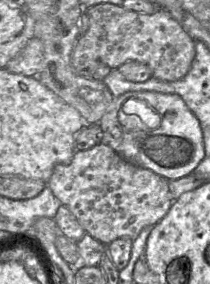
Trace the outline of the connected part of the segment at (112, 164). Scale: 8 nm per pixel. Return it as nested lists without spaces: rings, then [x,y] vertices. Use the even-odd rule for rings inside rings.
[[[105,143],[98,144],[89,150],[75,151],[68,163],[59,164],[54,168],[47,186],[77,218],[85,232],[104,245],[109,245],[121,237],[135,240],[144,227],[157,224],[174,202],[168,179],[125,160]]]

